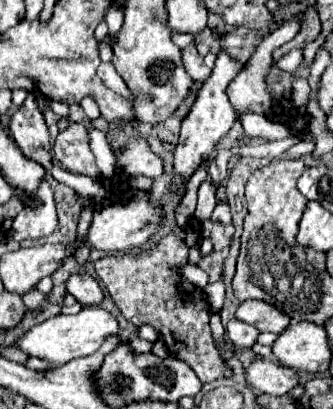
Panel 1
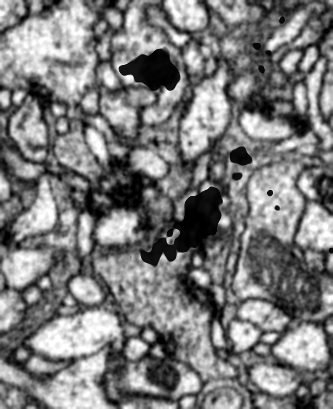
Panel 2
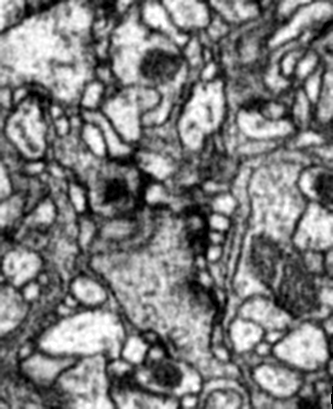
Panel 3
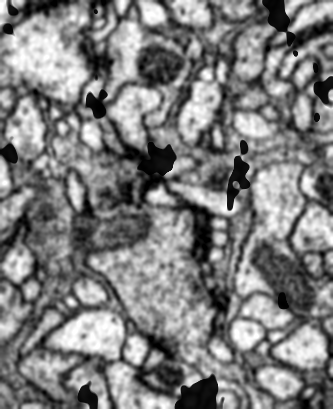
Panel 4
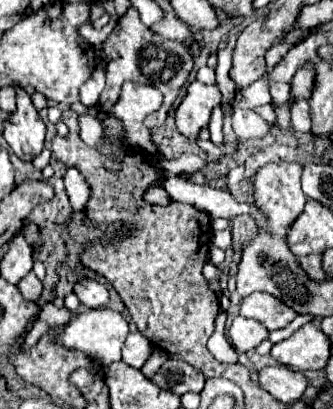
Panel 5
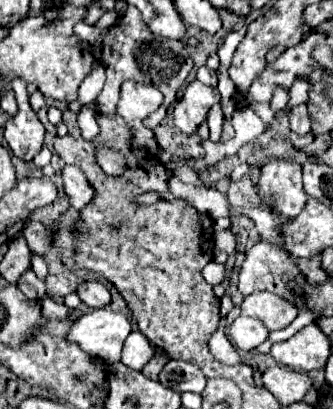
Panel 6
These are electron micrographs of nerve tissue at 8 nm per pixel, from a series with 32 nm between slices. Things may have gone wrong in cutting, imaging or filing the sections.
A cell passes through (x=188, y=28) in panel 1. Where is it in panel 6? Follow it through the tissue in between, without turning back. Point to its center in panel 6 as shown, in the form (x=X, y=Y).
(x=195, y=9)

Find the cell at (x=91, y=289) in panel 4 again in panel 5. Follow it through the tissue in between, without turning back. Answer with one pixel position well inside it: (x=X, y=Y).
(x=92, y=294)

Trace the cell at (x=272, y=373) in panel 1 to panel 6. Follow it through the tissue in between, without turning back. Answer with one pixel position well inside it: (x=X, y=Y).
(x=289, y=387)

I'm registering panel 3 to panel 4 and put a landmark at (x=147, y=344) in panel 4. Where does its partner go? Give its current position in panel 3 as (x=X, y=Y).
(x=147, y=344)

